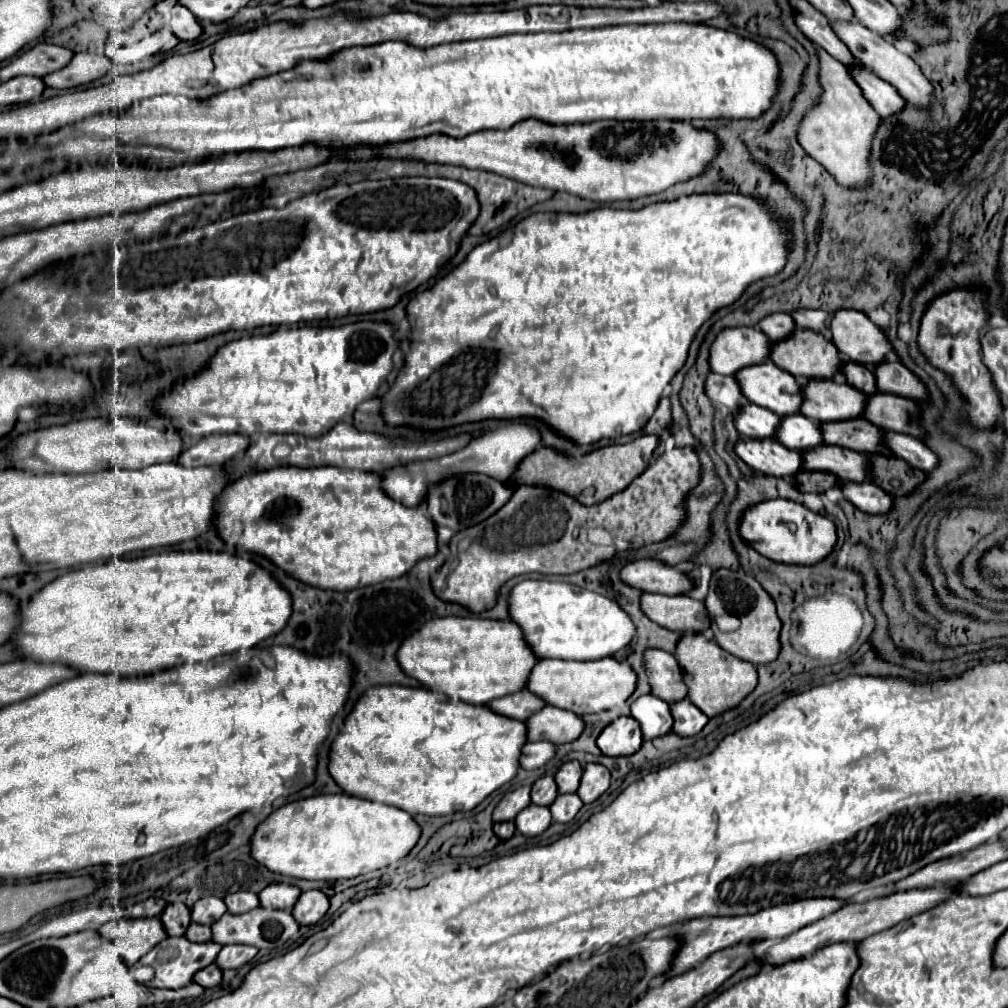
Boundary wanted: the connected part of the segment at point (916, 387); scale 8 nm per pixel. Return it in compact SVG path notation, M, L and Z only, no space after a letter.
M899 361L877 363L877 367L873 367L873 375L877 379L879 391L895 393L895 395L909 397L909 399L925 399L927 397L925 385Z

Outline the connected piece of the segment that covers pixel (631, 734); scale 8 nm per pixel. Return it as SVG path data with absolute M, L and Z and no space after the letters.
M619 717L609 723L597 737L597 747L611 757L633 755L643 743L641 727L633 717Z

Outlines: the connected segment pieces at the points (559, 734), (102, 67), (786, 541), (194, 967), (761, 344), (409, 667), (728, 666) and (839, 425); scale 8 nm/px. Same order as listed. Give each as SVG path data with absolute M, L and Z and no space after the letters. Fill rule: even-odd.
M545 705L541 711L533 713L527 721L527 741L549 741L555 745L575 741L583 731L583 721L571 713L557 707Z
M75 53L73 59L55 73L43 77L43 83L53 89L71 89L79 85L87 85L93 79L99 79L109 73L113 67L111 59L97 53Z
M769 499L769 501L761 501L747 507L739 521L739 535L759 555L777 563L813 565L825 559L835 545L833 521L789 499ZM787 523L795 523L795 531L789 531Z
M167 937L145 959L139 959L137 965L151 965L155 969L155 977L147 983L147 987L161 989L181 989L193 981L193 975L211 965L221 951L221 945L215 941L207 943L191 943L185 937ZM165 951L175 951L171 959L165 959Z
M757 327L723 329L709 349L709 369L719 375L735 375L739 369L767 361L771 343Z
M443 617L429 619L401 643L397 661L405 675L417 679L429 691L437 691L449 699L485 705L489 699L505 697L521 691L537 663L533 651L525 645L519 627L513 621Z
M701 633L681 635L681 643L677 643L675 657L677 657L677 663L683 671L689 701L695 707L699 707L707 717L713 717L713 715L719 715L727 709L737 707L757 685L755 665L733 657L731 653L723 651L719 645L711 643Z
M863 417L837 421L837 423L825 423L821 425L821 431L825 435L827 445L837 445L845 449L853 449L859 453L883 453L891 455L883 445L883 431L869 423Z

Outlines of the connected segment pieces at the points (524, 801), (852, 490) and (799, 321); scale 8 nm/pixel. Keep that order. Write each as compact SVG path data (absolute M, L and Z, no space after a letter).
M519 787L519 789L515 789L515 791L509 791L509 793L499 801L499 805L495 807L495 811L493 811L493 821L495 821L495 823L513 821L515 815L517 815L521 809L525 809L529 803L531 803L529 787Z
M839 481L837 487L843 491L845 499L851 501L857 509L871 513L871 515L883 515L889 513L893 507L893 497L881 491L875 483L853 483L853 481Z
M797 309L797 311L791 311L791 317L795 321L795 327L801 327L801 329L811 329L811 331L817 331L817 333L823 333L827 335L827 321L829 321L829 315L821 309Z

